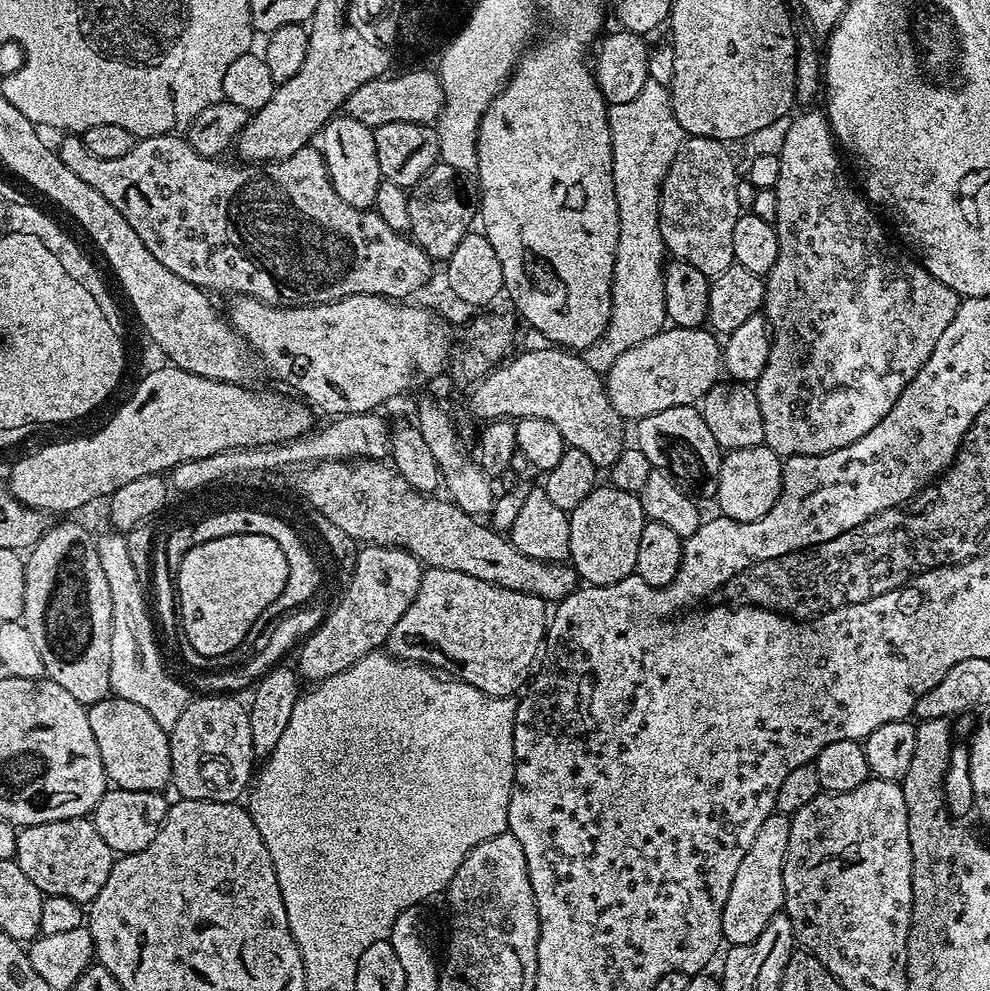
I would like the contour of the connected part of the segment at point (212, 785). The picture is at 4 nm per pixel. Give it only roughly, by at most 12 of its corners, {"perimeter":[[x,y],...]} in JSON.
{"perimeter":[[189,699],[168,732],[171,787],[230,804],[257,763],[248,708]]}

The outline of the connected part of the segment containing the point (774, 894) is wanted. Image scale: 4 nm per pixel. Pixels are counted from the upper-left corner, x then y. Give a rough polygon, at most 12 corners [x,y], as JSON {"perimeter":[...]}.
{"perimeter":[[791,819],[758,826],[722,910],[729,945],[754,942],[784,906]]}

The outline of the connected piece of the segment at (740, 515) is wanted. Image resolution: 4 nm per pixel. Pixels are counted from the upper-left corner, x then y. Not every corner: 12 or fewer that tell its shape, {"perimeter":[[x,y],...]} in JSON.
{"perimeter":[[733,448],[715,473],[719,511],[760,520],[780,496],[774,449]]}

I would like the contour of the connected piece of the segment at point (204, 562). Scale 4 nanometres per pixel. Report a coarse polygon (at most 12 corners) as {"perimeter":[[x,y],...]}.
{"perimeter":[[222,537],[181,560],[196,656],[235,653],[286,586],[278,542]]}

